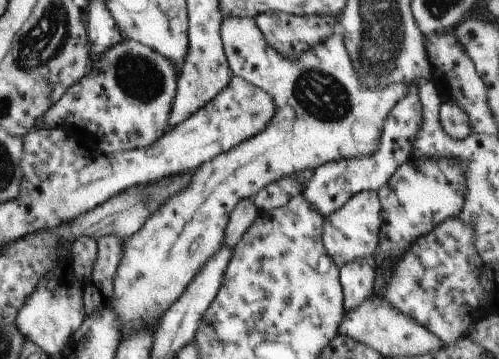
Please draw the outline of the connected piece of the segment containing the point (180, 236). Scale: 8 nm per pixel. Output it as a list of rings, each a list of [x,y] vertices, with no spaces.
[[[251,18],[222,19],[219,37],[232,74],[266,91],[274,101],[275,113],[260,133],[197,166],[184,190],[168,198],[154,214],[148,216],[142,228],[128,238],[124,244],[122,260],[114,272],[109,298],[109,304],[117,316],[119,335],[124,339],[151,325],[156,328],[165,310],[178,300],[199,268],[221,247],[223,230],[236,203],[252,200],[261,188],[286,175],[312,171],[324,163],[373,155],[379,147],[383,120],[386,120],[393,104],[407,95],[405,84],[392,83],[384,88],[368,89],[360,83],[352,70],[341,34],[336,31],[322,44],[302,53],[295,61],[276,52],[264,40]]]

